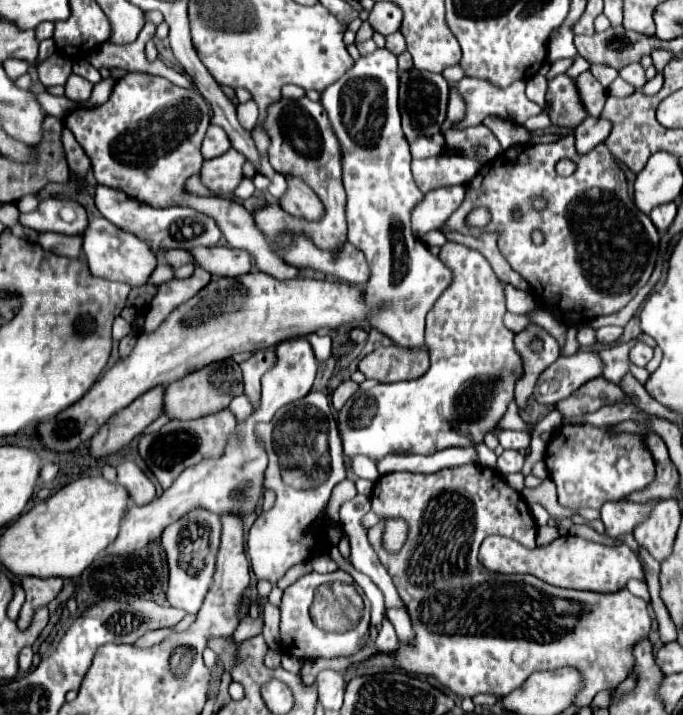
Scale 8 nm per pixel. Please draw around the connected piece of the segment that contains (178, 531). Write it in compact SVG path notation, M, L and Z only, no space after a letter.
M193 510L193 514L187 514L185 518L181 518L179 526L165 528L161 546L165 548L167 562L169 562L167 600L171 602L173 608L181 608L187 614L199 612L203 598L211 588L215 556L217 556L217 548L219 548L219 534L221 534L219 518L205 510Z

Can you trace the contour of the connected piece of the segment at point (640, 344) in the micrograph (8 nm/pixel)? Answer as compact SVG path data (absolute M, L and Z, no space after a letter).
M637 340L635 346L633 346L631 352L629 352L629 358L631 358L631 362L635 362L637 366L645 366L645 364L653 358L653 350L651 350L643 340Z

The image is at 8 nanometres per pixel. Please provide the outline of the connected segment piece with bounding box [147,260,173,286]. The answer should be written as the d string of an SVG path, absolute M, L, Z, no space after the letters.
M159 262L157 264L157 268L153 270L153 274L149 276L149 282L147 284L153 284L153 286L159 286L161 282L165 282L167 278L173 278L173 270L171 270L171 266L167 264L167 262Z

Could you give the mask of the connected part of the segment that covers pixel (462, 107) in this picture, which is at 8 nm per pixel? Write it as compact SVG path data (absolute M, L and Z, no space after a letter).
M451 82L451 96L449 96L447 107L447 120L441 125L441 133L455 126L455 124L463 122L465 120L465 114L467 114L467 102L463 100L463 96L459 94L459 90Z

